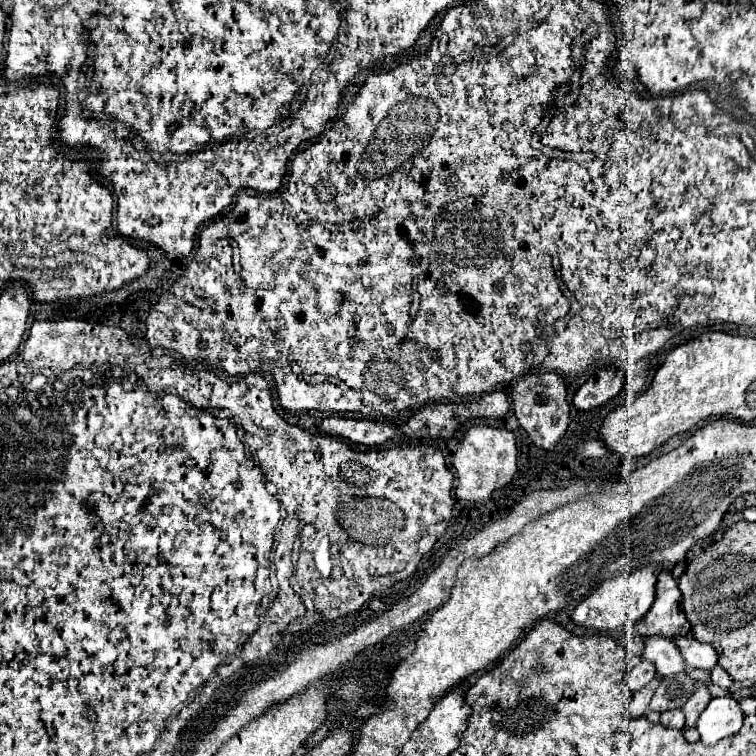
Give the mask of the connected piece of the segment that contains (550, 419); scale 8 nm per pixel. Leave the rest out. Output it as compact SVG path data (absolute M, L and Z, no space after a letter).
M543 373L543 375L529 375L521 379L511 391L511 403L513 403L515 417L519 419L521 427L527 431L529 439L537 447L551 451L557 445L557 441L565 435L569 425L569 405L567 405L565 383L559 375Z

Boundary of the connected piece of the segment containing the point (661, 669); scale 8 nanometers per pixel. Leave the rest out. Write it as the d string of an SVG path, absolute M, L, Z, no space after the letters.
M645 637L645 659L655 663L659 675L675 675L685 671L685 661L673 639Z

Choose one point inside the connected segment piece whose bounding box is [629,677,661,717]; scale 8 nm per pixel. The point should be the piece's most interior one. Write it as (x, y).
(638, 707)

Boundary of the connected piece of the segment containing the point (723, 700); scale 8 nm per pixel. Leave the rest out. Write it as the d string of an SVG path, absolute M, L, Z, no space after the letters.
M715 697L699 715L695 729L703 745L715 745L723 737L737 733L743 725L743 713L733 697Z

